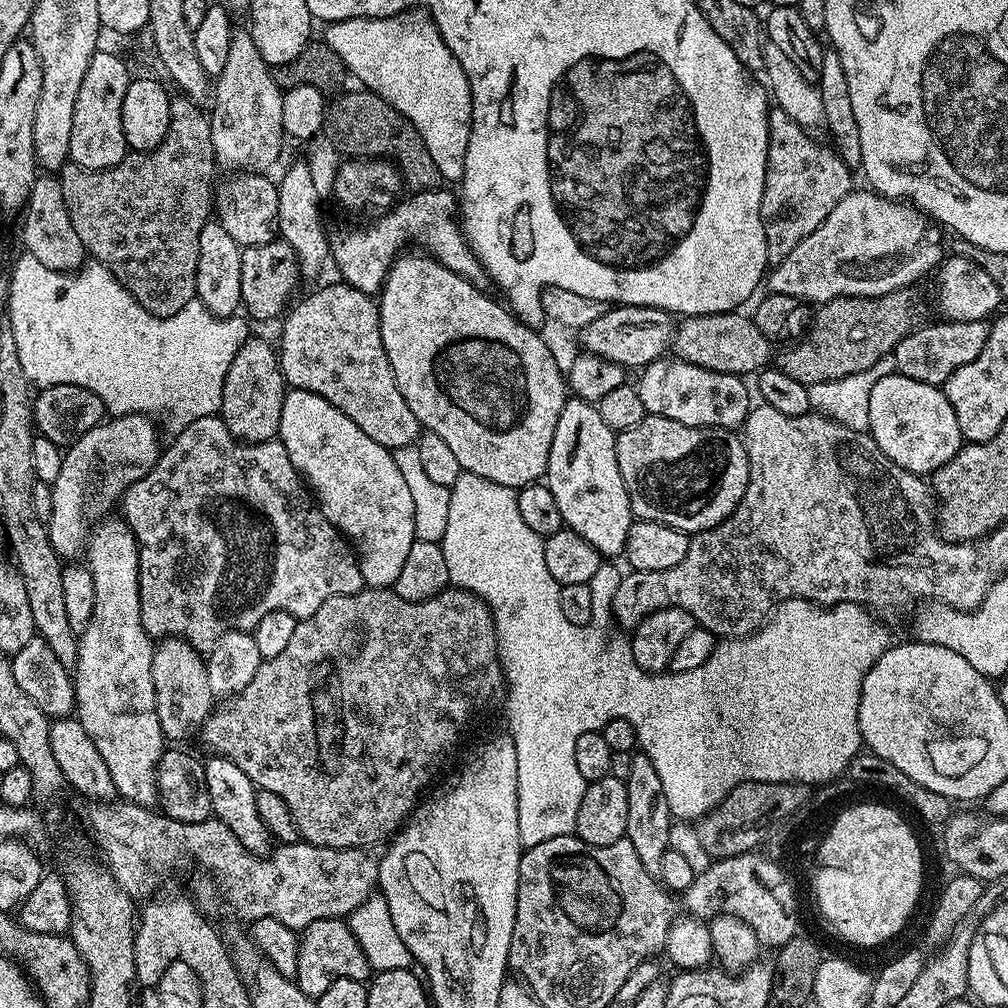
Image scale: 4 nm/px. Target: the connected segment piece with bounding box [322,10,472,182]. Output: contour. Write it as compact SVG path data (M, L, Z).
M409 10L402 12L398 16L388 16L385 20L374 20L371 18L353 18L351 20L338 20L327 25L328 28L322 36L323 43L330 46L330 50L334 50L334 54L338 54L338 58L342 58L345 69L349 73L352 72L361 80L363 87L369 92L375 92L376 95L384 99L385 105L396 112L401 112L403 119L414 126L414 130L418 130L418 134L422 134L422 142L426 142L426 150L430 150L430 158L434 158L434 166L438 166L438 174L441 181L456 180L463 181L464 171L466 170L466 146L470 146L470 130L472 129L472 91L468 85L468 76L462 70L462 66L458 62L458 58L454 58L452 51L446 46L446 42L442 38L440 31L436 29L435 24L427 15L415 16L415 11Z

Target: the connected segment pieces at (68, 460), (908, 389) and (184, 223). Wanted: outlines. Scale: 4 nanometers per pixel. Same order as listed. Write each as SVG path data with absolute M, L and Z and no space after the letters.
M142 414L112 416L94 426L94 430L86 430L86 434L64 452L62 470L58 470L58 478L51 484L50 518L46 523L50 546L65 561L75 561L79 557L76 555L79 552L81 555L88 543L88 484L101 476L110 491L120 494L146 475L156 465L162 451L161 429L158 424L156 429L156 424L153 417Z
M899 374L878 378L874 390L870 390L868 431L886 458L910 470L915 476L927 477L937 472L958 454L962 446L958 418L954 418L954 406L950 406L943 387L914 382L914 378Z
M183 94L177 95L177 97L172 100L172 105L170 106L170 126L166 130L166 138L154 150L150 150L149 152L129 151L128 155L122 158L122 162L118 162L114 166L103 168L102 170L79 168L76 164L69 162L63 168L59 169L58 172L58 179L62 186L62 198L66 198L66 210L70 214L70 222L74 222L74 234L78 234L85 253L95 263L103 264L104 267L112 271L113 276L123 284L126 291L147 312L155 316L173 316L174 314L178 314L178 310L182 310L186 306L186 302L196 299L198 234L202 234L202 226L210 223L210 217L214 212L214 181L217 179L216 172L218 172L218 165L214 146L211 145L211 122L201 105L195 104Z

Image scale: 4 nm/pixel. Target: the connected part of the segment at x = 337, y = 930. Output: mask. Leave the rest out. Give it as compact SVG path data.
M322 918L318 922L310 922L310 926L299 933L299 938L298 970L294 979L302 994L318 998L342 978L361 982L369 979L370 969L366 954L362 954L362 946L358 946L358 938L354 938L347 919Z

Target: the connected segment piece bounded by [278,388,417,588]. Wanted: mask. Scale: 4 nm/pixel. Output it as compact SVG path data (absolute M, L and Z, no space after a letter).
M301 388L288 390L282 402L282 416L278 438L290 454L290 462L308 485L322 514L352 545L362 570L365 585L370 588L392 588L402 565L410 554L410 546L416 538L414 530L414 502L410 490L402 478L402 470L394 462L392 452L383 448L370 434L358 430L342 410L338 410L326 398Z

